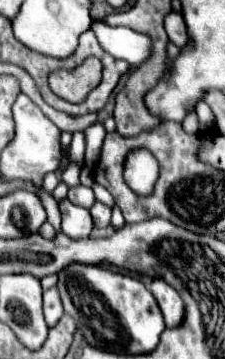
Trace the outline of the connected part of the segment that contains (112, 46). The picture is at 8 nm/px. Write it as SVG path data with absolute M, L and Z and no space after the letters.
M93 22L91 30L95 32L101 48L117 60L125 60L131 68L139 66L151 52L151 42L147 36L131 32L125 26L109 26L105 22Z

